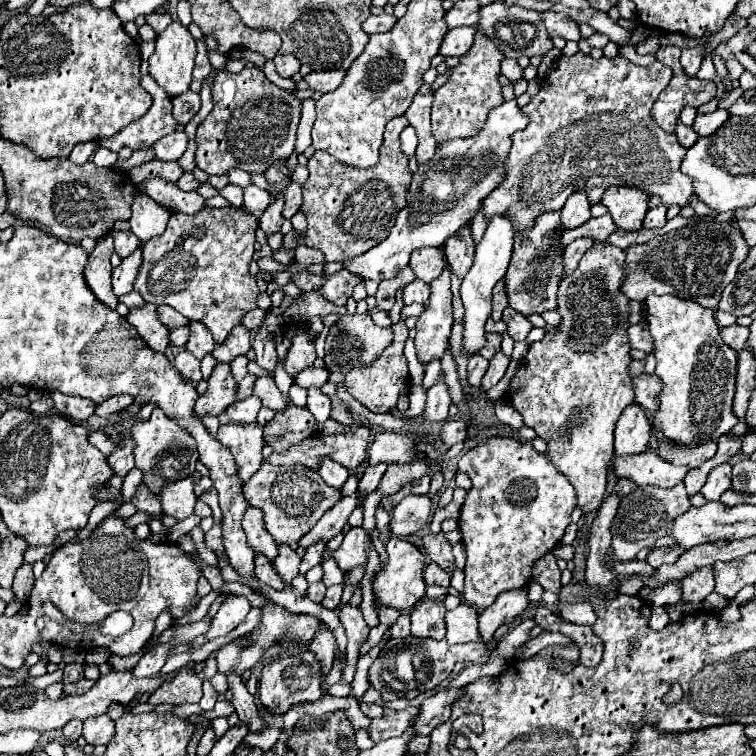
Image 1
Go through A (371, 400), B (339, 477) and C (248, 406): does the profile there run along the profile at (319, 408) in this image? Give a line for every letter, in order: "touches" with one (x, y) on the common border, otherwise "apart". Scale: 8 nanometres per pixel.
A: apart
B: apart
C: apart

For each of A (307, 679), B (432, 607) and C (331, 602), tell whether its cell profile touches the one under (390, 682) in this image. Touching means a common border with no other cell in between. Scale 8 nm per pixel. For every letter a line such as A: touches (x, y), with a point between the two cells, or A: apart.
A: apart
B: touches (427, 637)
C: apart

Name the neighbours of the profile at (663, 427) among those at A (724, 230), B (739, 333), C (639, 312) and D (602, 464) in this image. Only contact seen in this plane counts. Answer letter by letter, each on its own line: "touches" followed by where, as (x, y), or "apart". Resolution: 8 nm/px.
A: touches (680, 298)
B: touches (726, 344)
C: touches (646, 311)
D: apart

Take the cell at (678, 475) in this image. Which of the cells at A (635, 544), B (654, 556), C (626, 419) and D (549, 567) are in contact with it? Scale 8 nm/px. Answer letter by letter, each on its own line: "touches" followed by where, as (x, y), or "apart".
A: touches (659, 486)
B: apart
C: touches (630, 454)
D: apart

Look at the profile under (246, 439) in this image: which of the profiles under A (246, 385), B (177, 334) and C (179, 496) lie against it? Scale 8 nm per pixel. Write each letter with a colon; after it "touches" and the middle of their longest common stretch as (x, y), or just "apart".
A: apart
B: apart
C: apart

